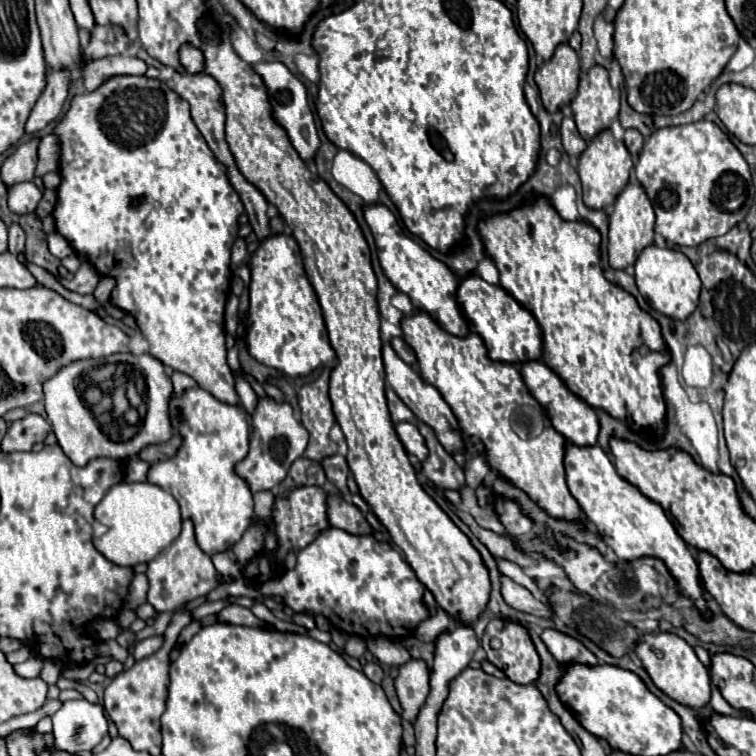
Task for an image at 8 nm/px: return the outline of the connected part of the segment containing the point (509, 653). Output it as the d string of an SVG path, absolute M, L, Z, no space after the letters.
M494 616L496 620L490 620L484 636L482 636L482 648L488 654L488 660L498 666L512 682L518 684L532 684L540 674L540 658L538 652L530 640L530 634L524 624L514 620L502 620L502 616Z

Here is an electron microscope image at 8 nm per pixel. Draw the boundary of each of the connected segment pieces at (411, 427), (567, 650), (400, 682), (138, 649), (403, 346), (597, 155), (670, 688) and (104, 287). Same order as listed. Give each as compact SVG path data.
M400 422L396 424L396 432L398 432L398 438L404 446L404 450L414 456L416 460L426 460L428 458L428 448L426 448L426 442L422 438L422 434L418 432L416 424L410 424L410 422Z
M546 628L546 630L542 630L540 638L546 644L548 652L554 658L558 658L558 662L562 666L566 666L570 662L584 662L584 664L596 664L598 662L598 658L580 640L564 634L564 632L558 632L554 628Z
M410 660L408 664L400 666L400 672L394 680L396 694L402 706L402 718L414 724L420 708L426 704L428 696L428 668L424 660Z
M150 636L150 638L144 638L144 640L136 642L136 646L134 646L134 652L132 652L132 654L134 654L134 658L136 658L136 660L148 658L148 656L152 656L154 652L158 652L158 650L160 650L162 642L164 642L164 636Z
M394 338L390 344L392 344L392 348L396 350L396 354L398 354L406 364L416 364L416 354L414 354L414 350L412 350L402 338Z
M602 130L594 140L588 142L588 148L578 158L578 174L580 174L582 190L584 190L584 194L582 194L584 204L592 210L604 210L604 208L612 206L616 196L628 184L630 170L632 170L632 156L630 156L628 148L624 146L624 142L616 140L610 130Z
M670 632L642 634L634 650L636 650L636 656L642 660L642 666L650 674L652 682L662 692L666 692L672 700L676 700L684 706L692 706L696 710L700 710L708 704L710 688L712 688L708 668L698 660L694 648L686 640L682 640L680 636L670 634Z
M112 277L101 278L97 287L94 290L94 297L100 306L99 309L104 309L103 304L110 299L110 294L116 285L116 280Z

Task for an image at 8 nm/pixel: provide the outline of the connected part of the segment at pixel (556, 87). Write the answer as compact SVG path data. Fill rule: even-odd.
M560 44L552 60L544 62L538 68L536 84L540 90L542 104L550 114L570 104L572 98L578 94L578 76L578 54L568 44Z

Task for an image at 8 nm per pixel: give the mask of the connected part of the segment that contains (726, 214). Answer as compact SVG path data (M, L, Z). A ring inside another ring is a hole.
M708 120L656 130L634 166L656 212L656 232L674 246L698 246L734 228L748 214L750 168L730 138Z

